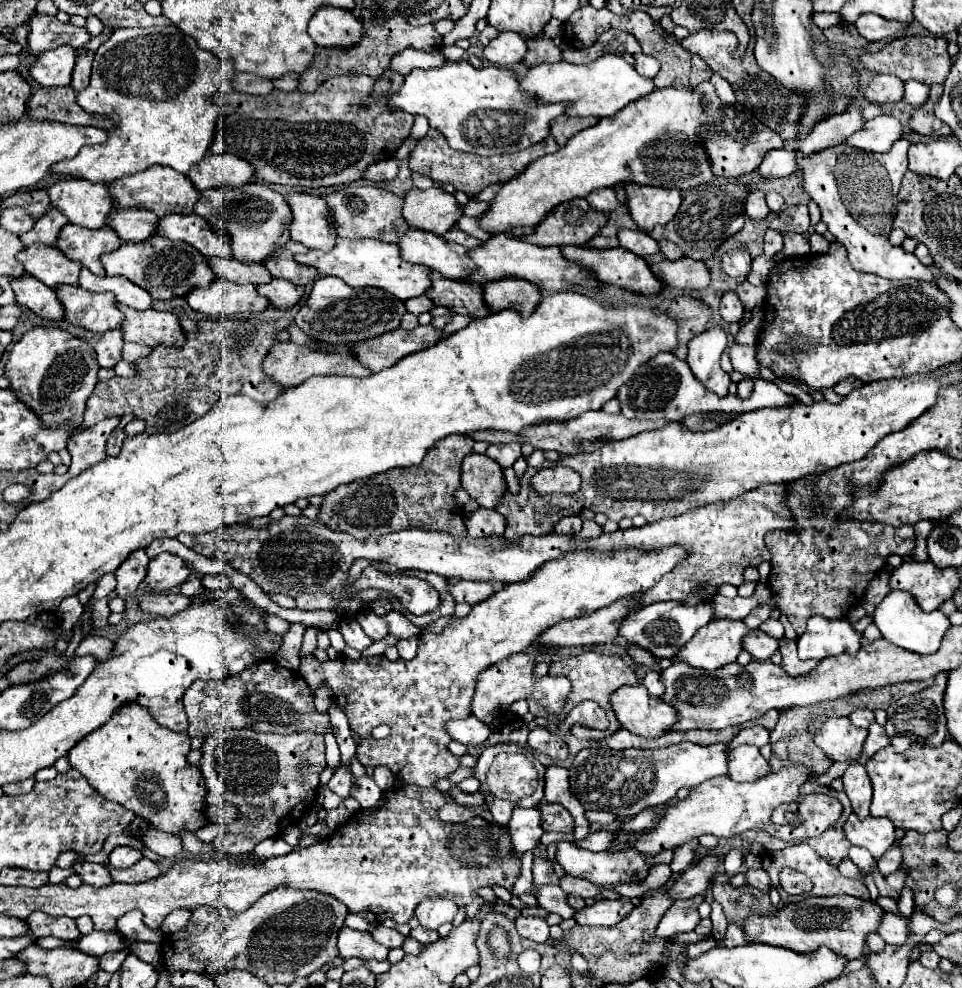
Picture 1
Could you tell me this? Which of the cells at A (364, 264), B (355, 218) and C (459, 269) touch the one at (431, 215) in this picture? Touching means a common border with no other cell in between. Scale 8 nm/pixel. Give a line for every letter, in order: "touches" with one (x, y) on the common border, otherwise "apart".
A: apart
B: touches (403, 214)
C: touches (426, 231)

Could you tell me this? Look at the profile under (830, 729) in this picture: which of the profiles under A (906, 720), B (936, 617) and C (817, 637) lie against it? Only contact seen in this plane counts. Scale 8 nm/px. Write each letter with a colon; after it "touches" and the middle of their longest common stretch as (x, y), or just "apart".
A: apart
B: apart
C: apart

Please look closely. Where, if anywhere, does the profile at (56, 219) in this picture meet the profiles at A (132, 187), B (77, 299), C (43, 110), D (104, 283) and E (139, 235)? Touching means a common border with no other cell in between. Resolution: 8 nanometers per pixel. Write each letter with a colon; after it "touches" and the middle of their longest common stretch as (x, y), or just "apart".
A: apart
B: apart
C: apart
D: apart
E: apart

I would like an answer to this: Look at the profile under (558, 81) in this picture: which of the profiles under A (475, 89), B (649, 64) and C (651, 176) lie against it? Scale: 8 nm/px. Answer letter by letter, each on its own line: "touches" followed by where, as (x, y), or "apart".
A: touches (541, 100)
B: touches (642, 75)
C: touches (627, 104)

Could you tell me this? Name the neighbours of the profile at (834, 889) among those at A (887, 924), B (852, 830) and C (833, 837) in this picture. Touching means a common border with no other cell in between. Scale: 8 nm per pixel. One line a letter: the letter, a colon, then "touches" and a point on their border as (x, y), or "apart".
A: apart
B: apart
C: touches (820, 855)

